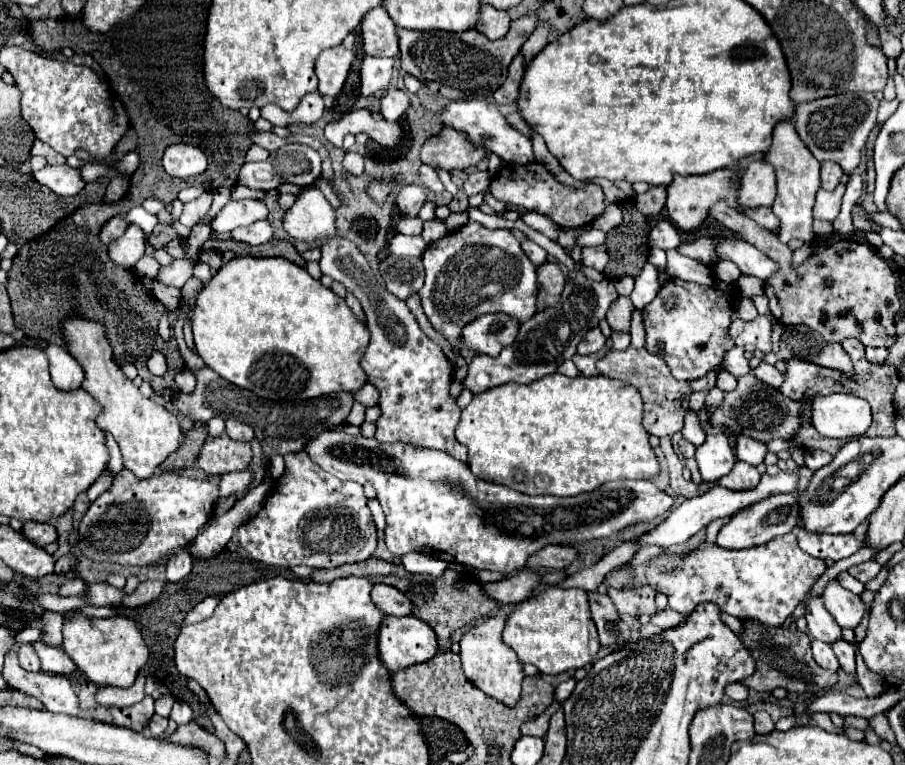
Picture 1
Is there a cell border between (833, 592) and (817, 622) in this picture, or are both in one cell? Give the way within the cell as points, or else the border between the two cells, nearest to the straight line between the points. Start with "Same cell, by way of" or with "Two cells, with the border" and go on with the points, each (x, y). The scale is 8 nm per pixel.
Two cells, with the border (821, 595), (826, 610), (828, 610), (828, 612), (836, 619), (836, 622), (838, 622), (841, 629)

